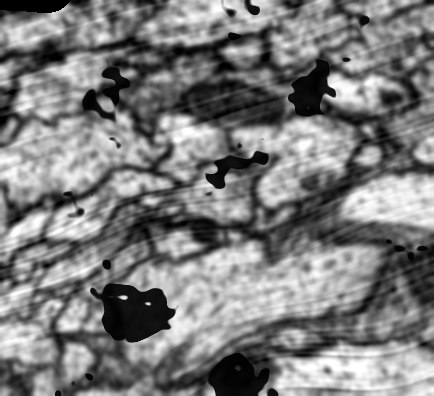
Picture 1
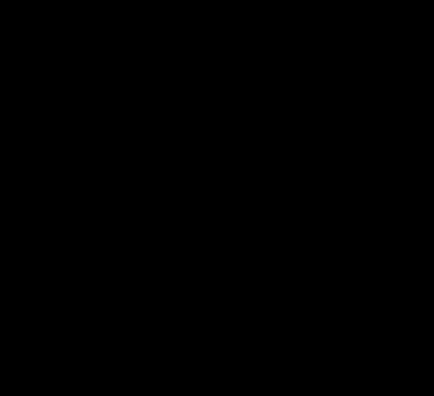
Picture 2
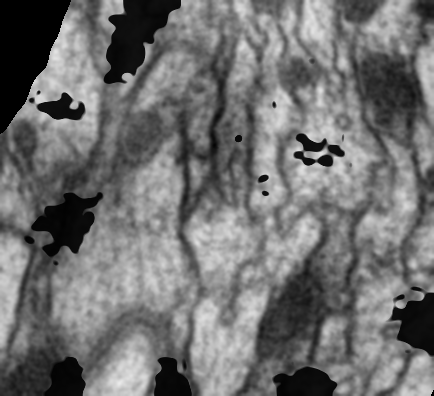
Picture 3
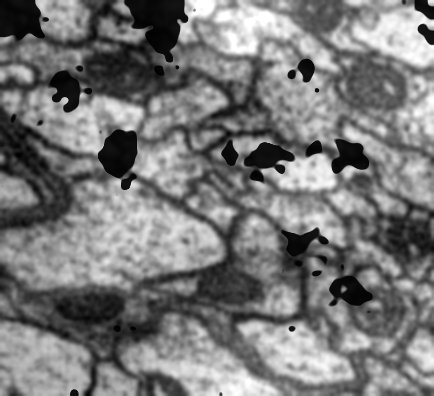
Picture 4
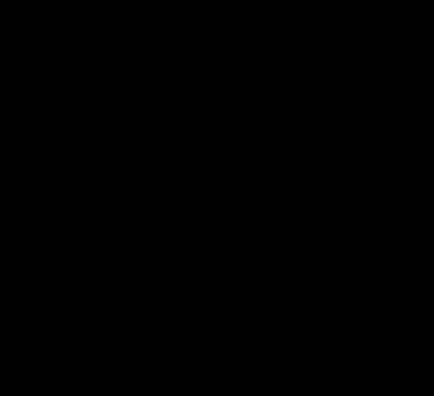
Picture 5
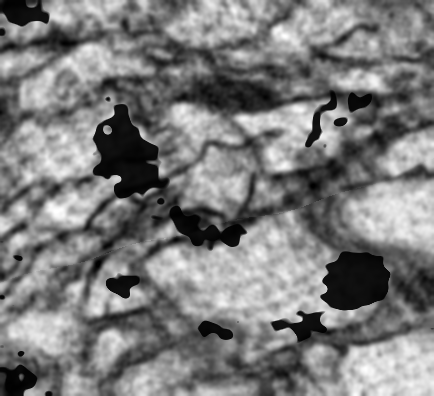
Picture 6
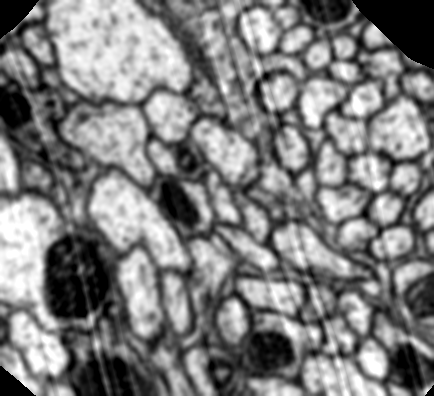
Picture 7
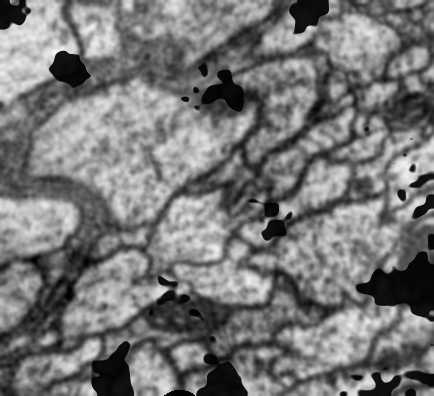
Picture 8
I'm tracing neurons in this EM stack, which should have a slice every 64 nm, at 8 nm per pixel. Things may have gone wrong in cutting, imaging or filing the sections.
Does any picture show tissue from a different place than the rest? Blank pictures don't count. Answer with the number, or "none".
7

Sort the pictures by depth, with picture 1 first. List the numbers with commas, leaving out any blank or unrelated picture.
1, 6, 8, 3, 4

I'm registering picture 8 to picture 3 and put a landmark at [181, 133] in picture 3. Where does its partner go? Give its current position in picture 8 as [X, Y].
[244, 133]

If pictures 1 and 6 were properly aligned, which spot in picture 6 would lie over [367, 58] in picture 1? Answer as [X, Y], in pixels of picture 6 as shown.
[378, 43]

